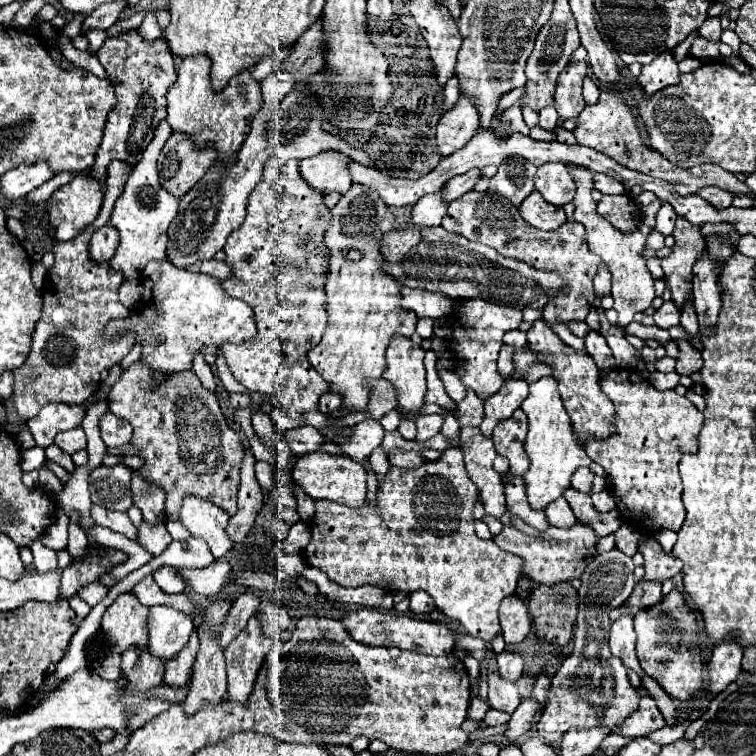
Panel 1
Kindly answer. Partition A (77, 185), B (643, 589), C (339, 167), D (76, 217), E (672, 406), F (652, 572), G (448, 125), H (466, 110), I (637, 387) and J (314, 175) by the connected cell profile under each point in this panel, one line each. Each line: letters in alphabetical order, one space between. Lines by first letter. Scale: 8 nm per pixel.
A D
B
C J
E I
F
G H

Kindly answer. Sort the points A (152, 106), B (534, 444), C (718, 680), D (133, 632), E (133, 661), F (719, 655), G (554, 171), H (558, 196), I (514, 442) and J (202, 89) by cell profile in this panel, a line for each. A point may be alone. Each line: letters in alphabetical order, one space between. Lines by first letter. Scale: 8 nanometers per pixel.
A
B
C F
D
E
G H
I
J

